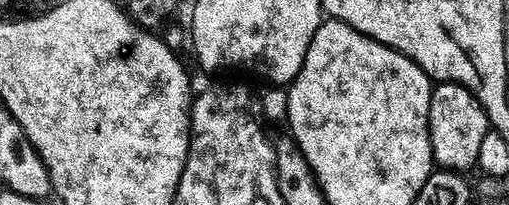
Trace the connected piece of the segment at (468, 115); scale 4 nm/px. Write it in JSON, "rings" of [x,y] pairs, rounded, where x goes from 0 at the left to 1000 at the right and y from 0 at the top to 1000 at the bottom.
{"rings":[[[874,395],[849,439],[841,634],[851,790],[866,824],[919,834],[919,820],[935,805],[947,678],[955,678],[963,615],[955,541],[943,517],[939,483],[931,483],[927,449],[888,395]]]}

